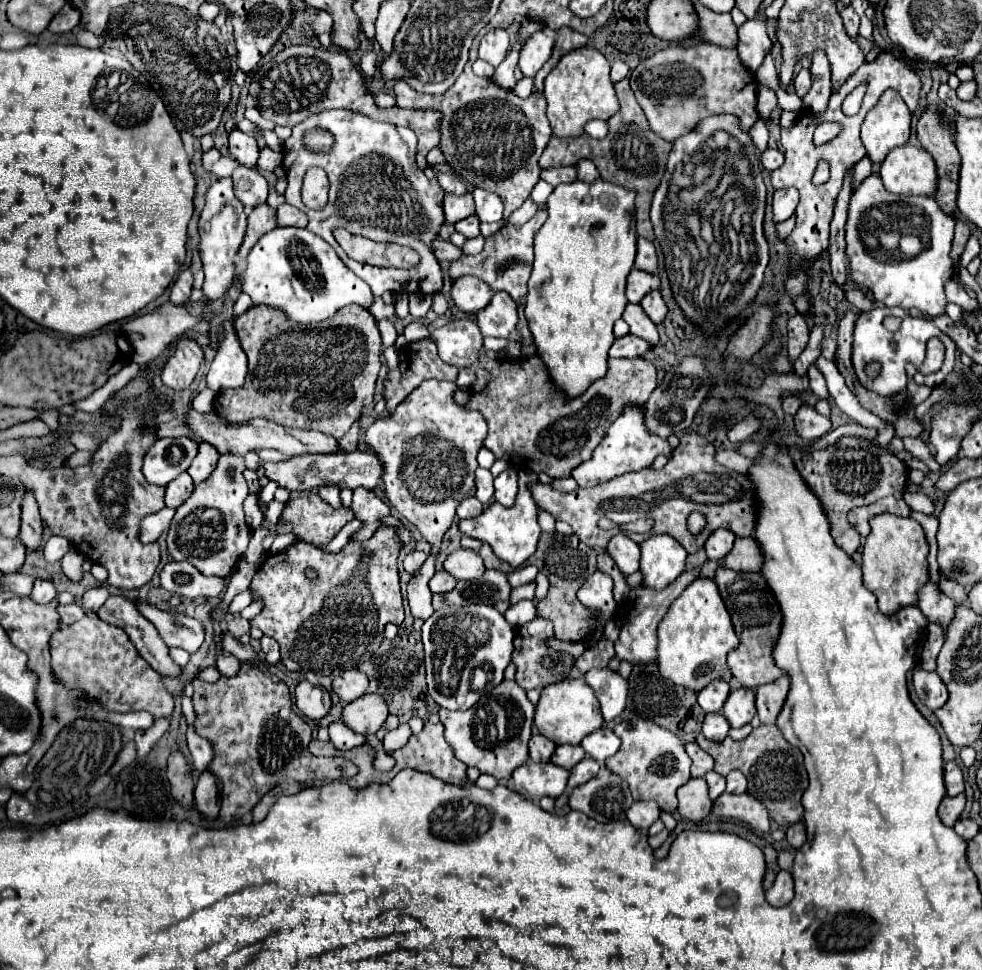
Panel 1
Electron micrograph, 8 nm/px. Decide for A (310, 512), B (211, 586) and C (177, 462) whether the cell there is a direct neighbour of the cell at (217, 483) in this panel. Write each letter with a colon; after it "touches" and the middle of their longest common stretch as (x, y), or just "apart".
A: apart
B: touches (198, 569)
C: apart

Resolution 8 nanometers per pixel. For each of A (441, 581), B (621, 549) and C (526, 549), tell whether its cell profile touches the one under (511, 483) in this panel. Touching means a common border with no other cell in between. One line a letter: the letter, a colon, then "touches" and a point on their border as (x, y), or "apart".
A: apart
B: apart
C: touches (516, 495)

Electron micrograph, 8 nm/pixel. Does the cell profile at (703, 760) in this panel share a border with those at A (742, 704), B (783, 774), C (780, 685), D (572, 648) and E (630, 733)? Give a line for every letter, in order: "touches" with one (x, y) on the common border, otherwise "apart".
A: apart
B: touches (707, 753)
C: apart
D: apart
E: touches (689, 759)

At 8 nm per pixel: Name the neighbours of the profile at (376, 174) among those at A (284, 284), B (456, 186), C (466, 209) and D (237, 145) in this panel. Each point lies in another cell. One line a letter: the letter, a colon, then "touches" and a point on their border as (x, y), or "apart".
A: touches (341, 259)
B: touches (440, 185)
C: touches (443, 208)
D: apart

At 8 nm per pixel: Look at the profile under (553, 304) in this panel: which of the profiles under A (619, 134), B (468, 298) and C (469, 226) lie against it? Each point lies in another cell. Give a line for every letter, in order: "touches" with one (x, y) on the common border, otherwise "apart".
A: touches (634, 199)
B: apart
C: apart

